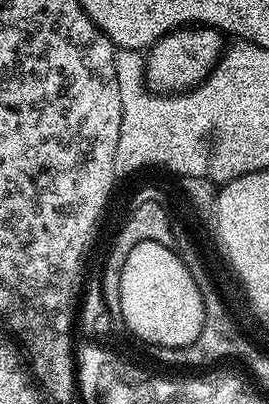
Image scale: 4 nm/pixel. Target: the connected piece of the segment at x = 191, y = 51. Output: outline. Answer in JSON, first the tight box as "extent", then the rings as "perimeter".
{"extent":[145,27,225,95],"perimeter":[[[178,27],[168,35],[163,35],[145,51],[145,83],[150,90],[164,95],[174,95],[180,91],[189,91],[191,88],[207,80],[208,75],[219,64],[225,50],[225,36],[223,32],[213,27]]]}

